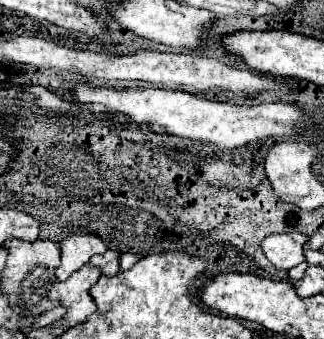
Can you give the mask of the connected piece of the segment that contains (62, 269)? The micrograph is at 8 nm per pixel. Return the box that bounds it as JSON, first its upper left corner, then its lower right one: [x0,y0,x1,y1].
[55,235,107,281]

